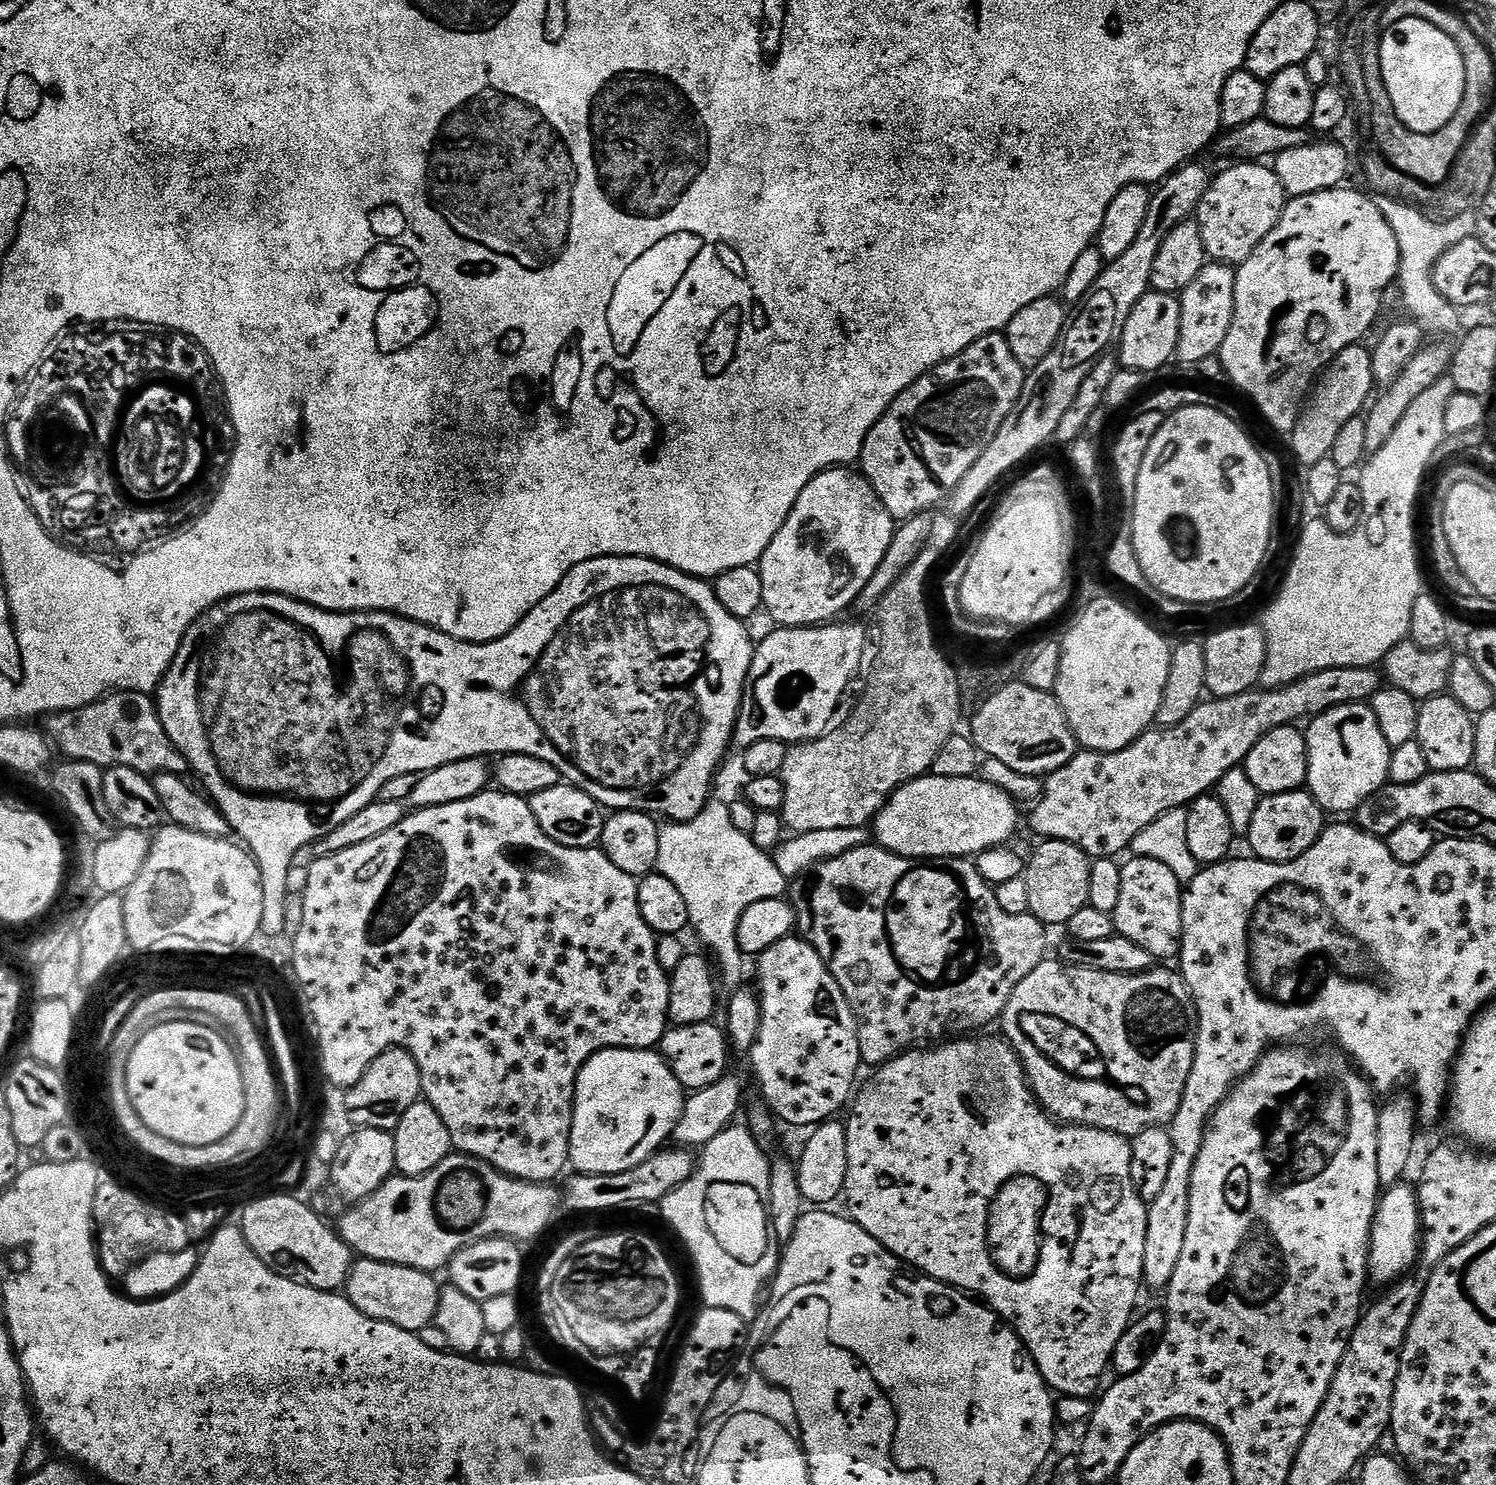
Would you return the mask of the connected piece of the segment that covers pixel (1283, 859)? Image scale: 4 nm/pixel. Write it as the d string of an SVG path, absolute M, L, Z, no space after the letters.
M1301 790L1265 796L1260 801L1258 810L1250 822L1246 843L1252 847L1251 855L1267 864L1285 864L1294 862L1318 842L1326 827L1326 813L1311 792Z

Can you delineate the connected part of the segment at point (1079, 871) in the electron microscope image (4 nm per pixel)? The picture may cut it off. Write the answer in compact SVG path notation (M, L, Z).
M1045 839L1040 842L1040 846L1035 850L1032 858L1029 857L1025 867L1025 880L1029 887L1030 914L1046 926L1064 926L1078 911L1089 905L1089 888L1090 888L1090 870L1091 857L1089 857L1080 846L1061 840Z

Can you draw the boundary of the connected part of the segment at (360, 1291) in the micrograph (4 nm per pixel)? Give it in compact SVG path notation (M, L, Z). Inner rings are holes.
M357 1259L348 1276L346 1295L348 1301L372 1320L381 1320L407 1332L420 1333L436 1319L441 1285L430 1272L387 1264L377 1260Z

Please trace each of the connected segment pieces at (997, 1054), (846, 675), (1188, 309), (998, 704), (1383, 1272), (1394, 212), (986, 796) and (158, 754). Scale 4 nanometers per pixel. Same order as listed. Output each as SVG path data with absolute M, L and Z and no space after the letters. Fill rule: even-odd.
M956 1038L931 1050L903 1052L889 1064L883 1065L864 1089L859 1089L851 1105L852 1117L846 1120L848 1165L843 1199L848 1200L847 1211L851 1219L861 1224L890 1254L927 1279L937 1280L976 1298L982 1297L983 1303L1005 1324L1012 1325L1016 1335L1024 1341L1025 1348L1034 1358L1040 1379L1053 1393L1092 1398L1101 1387L1100 1379L1104 1371L1107 1368L1109 1371L1113 1363L1122 1334L1133 1323L1132 1311L1136 1308L1136 1299L1144 1284L1142 1254L1146 1254L1148 1205L1132 1181L1132 1146L1127 1136L1097 1128L1084 1128L1081 1124L1057 1123L1040 1107L1040 1101L1028 1084L1024 1063L1011 1044L1000 1038L976 1039L980 1038Z
M840 623L806 628L780 626L755 645L736 719L737 749L754 746L762 738L781 740L789 746L802 744L819 740L829 731L828 723L835 718L852 675L864 660L863 626Z
M1208 262L1198 278L1194 278L1194 282L1190 282L1190 286L1179 293L1182 310L1182 330L1176 347L1176 360L1179 363L1197 366L1204 358L1219 353L1222 342L1226 342L1226 334L1230 334L1234 318L1235 285L1236 274L1229 265Z
M1023 682L1008 684L975 709L970 735L985 757L997 760L1020 776L1040 776L1062 770L1076 756L1076 735L1055 695L1034 690Z
M1408 1182L1395 1184L1392 1188L1387 1189L1381 1195L1379 1205L1376 1210L1376 1221L1372 1224L1372 1241L1368 1251L1368 1274L1373 1285L1384 1284L1391 1285L1393 1282L1401 1279L1411 1270L1415 1264L1418 1264L1420 1255L1420 1246L1422 1243L1422 1229L1420 1226L1420 1201L1418 1192L1415 1187L1412 1188Z
M1376 196L1375 201L1378 210L1382 210L1386 222L1390 222L1390 230L1394 230L1394 238L1398 238L1398 250L1400 251L1398 288L1400 284L1400 296L1404 299L1405 310L1409 312L1405 313L1425 330L1431 330L1435 326L1436 320L1454 319L1455 316L1458 316L1457 309L1453 308L1450 302L1446 302L1446 298L1442 298L1442 294L1438 294L1438 290L1434 286L1432 271L1438 258L1442 258L1442 254L1446 254L1446 250L1450 250L1450 246L1476 235L1475 211L1462 214L1461 217L1453 220L1440 218L1431 220L1424 213L1427 211L1421 210L1411 203L1385 196Z
M925 774L919 776L916 780L906 782L897 792L893 792L888 797L888 801L884 803L884 809L876 815L874 821L874 840L880 847L887 850L887 852L893 852L899 856L908 856L912 860L947 860L949 858L975 858L980 853L985 852L987 848L994 848L997 846L1004 846L1009 843L1008 840L1016 832L1016 827L1022 824L1022 816L1020 820L1020 812L1016 809L1016 804L1003 792L1000 788L995 788L988 780L980 780L976 776L967 776L966 778L946 778L945 776L934 776L931 774Z
M109 692L107 696L87 704L85 708L75 708L69 712L53 712L43 721L42 728L49 741L57 749L65 752L68 760L85 760L105 770L110 768L129 768L138 770L143 776L155 778L162 774L187 777L190 769L188 760L170 742L170 734L160 721L160 715L156 709L156 701L147 692Z

